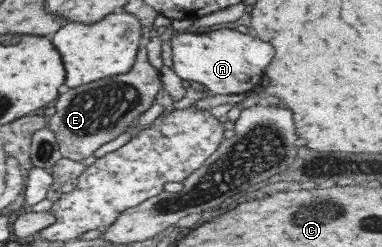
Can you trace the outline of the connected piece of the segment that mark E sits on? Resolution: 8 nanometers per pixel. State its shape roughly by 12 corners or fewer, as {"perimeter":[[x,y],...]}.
{"perimeter":[[142,43],[127,72],[59,94],[60,155],[91,156],[154,103]]}

